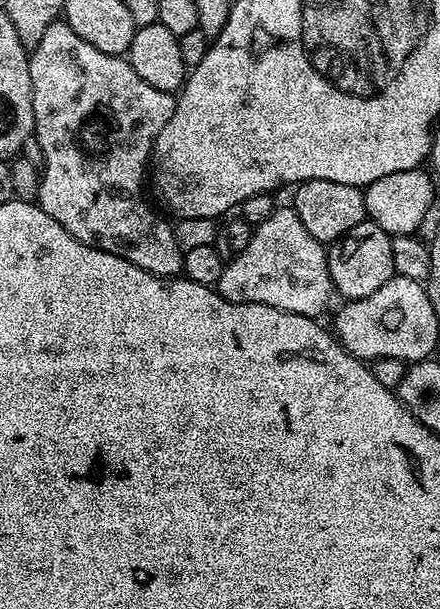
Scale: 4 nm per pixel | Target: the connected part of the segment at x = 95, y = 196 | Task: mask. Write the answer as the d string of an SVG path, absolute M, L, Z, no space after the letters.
M65 22L51 24L47 31L47 36L41 38L41 42L36 48L30 49L29 78L33 82L34 136L40 140L41 150L44 151L44 166L41 169L39 199L37 201L39 208L45 210L45 214L49 214L49 218L53 218L53 222L57 222L65 231L73 234L73 238L77 238L85 246L117 254L117 258L125 258L129 262L133 262L133 266L137 266L141 270L145 270L154 276L178 277L183 270L184 249L179 247L179 243L175 237L174 227L170 223L167 225L143 201L143 171L146 168L148 171L157 134L161 134L161 130L169 122L169 118L173 118L176 97L172 93L162 92L153 86L149 86L149 82L144 82L138 76L137 70L133 70L130 60L123 56L105 54L101 50L97 50L97 46L89 46L89 42L85 42L85 38L78 36Z

